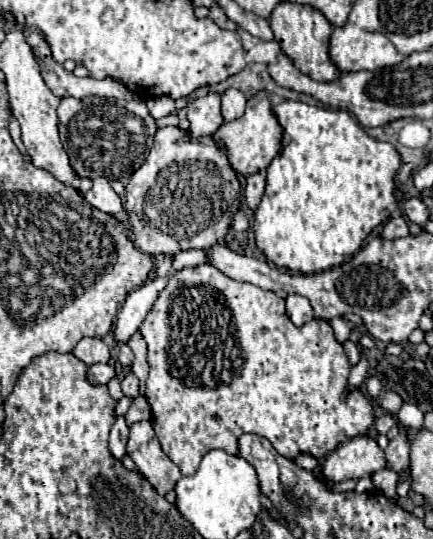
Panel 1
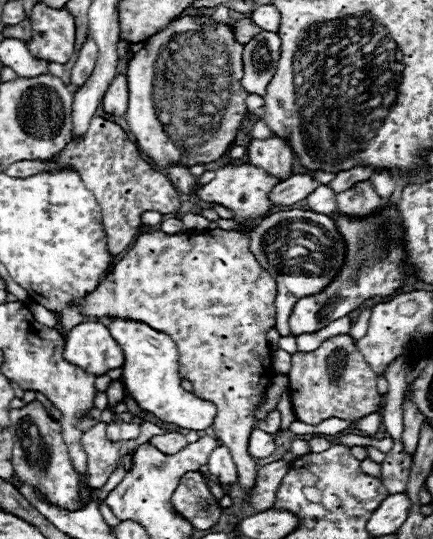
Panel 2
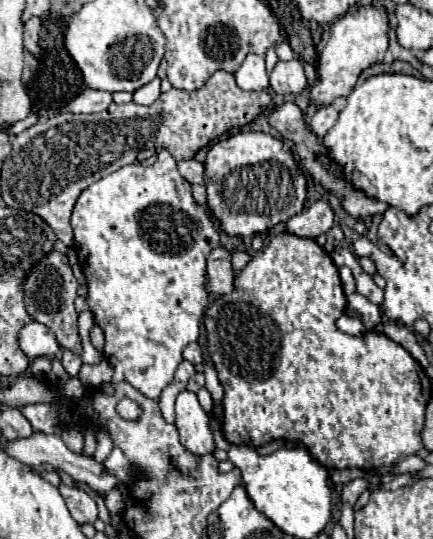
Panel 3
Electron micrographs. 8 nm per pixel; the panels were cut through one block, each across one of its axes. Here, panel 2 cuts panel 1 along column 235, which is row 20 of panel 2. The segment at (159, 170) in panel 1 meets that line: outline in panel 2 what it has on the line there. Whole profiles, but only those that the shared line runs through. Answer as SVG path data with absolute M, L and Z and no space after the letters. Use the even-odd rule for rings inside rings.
M186 14L174 18L164 30L152 34L128 60L128 110L126 120L136 146L156 164L168 166L182 162L186 166L218 160L230 148L244 120L248 92L240 86L244 44L236 42L234 32L226 24L218 24L212 16Z

